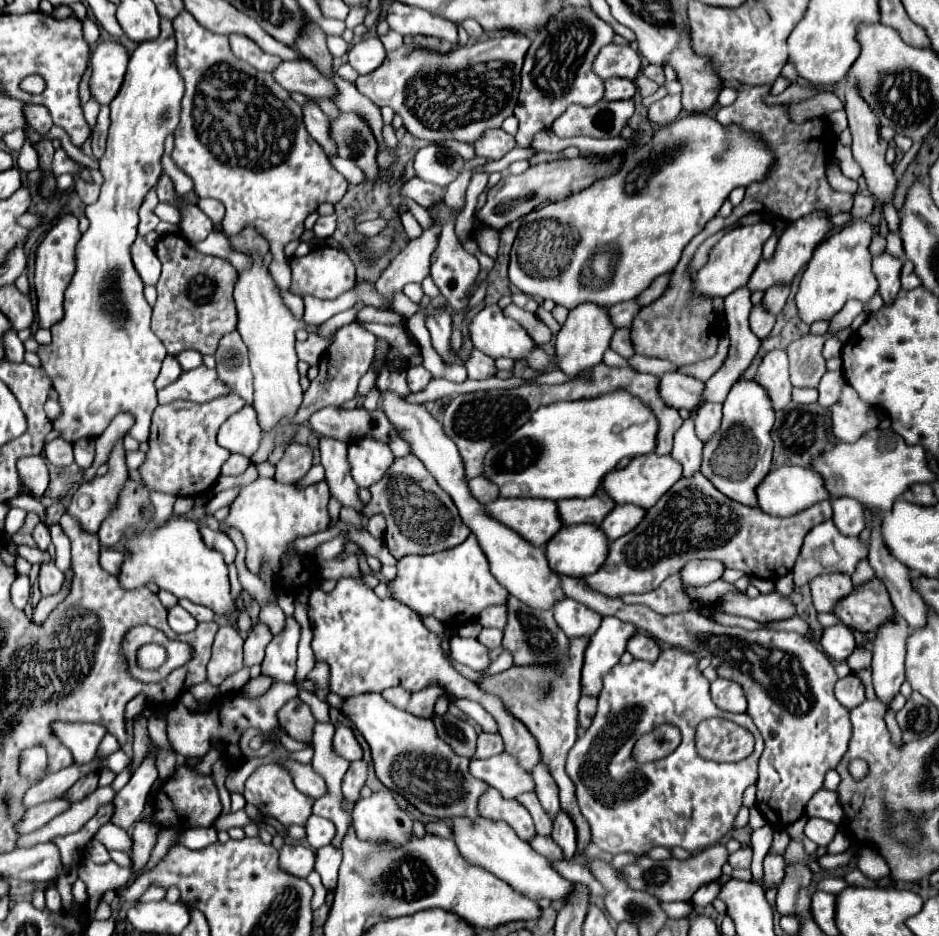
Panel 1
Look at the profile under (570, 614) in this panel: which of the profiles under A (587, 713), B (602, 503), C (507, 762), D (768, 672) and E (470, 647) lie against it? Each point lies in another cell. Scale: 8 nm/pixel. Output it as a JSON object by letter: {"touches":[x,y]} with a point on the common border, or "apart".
{"A":"apart","B":"apart","C":"apart","D":{"touches":[585,605]},"E":"apart"}

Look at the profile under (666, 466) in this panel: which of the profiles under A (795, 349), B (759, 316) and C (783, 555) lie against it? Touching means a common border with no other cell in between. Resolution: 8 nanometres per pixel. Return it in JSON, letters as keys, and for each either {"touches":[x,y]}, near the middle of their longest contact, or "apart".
{"A":"apart","B":"apart","C":{"touches":[664,492]}}

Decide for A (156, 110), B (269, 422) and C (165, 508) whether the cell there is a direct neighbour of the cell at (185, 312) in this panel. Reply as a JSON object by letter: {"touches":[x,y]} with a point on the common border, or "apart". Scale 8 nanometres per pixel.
{"A":{"touches":[155,333]},"B":{"touches":[234,301]},"C":"apart"}

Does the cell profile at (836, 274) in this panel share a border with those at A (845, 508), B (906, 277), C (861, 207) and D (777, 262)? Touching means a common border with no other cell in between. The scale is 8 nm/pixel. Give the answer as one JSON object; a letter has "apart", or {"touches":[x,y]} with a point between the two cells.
{"A":"apart","B":"apart","C":{"touches":[861,218]},"D":{"touches":[816,246]}}

